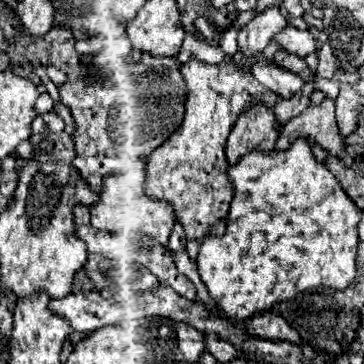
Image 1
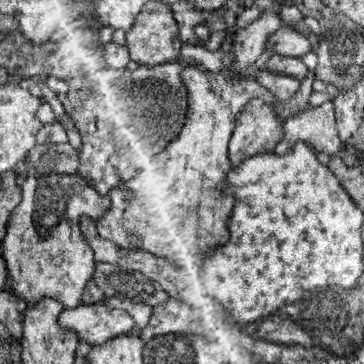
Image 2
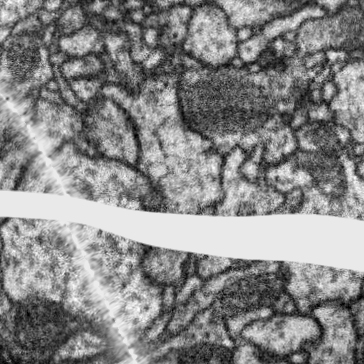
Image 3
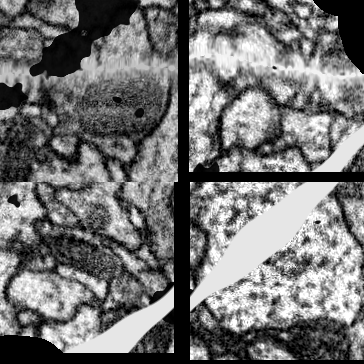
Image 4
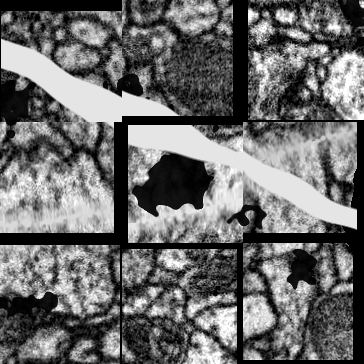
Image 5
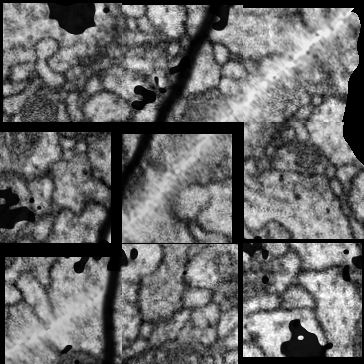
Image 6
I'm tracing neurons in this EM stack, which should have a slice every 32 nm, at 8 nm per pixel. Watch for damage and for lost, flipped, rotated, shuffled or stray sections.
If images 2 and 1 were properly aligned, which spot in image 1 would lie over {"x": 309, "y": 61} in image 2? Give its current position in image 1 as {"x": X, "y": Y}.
{"x": 311, "y": 61}

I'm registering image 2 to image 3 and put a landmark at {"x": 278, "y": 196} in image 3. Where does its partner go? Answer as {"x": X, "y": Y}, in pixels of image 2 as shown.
{"x": 102, "y": 225}

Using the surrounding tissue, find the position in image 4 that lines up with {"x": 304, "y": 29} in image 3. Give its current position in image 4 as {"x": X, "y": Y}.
{"x": 36, "y": 37}

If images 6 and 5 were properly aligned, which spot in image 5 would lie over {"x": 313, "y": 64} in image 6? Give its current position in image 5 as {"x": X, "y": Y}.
{"x": 337, "y": 19}

